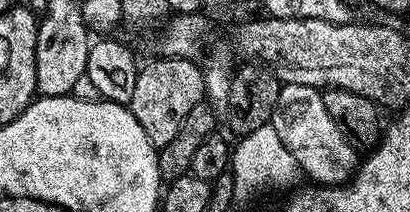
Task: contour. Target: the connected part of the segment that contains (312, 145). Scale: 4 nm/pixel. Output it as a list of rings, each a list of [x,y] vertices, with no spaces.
[[[284,83],[280,97],[277,99],[276,111],[273,113],[271,125],[280,137],[280,141],[284,143],[284,147],[287,147],[289,154],[297,163],[299,170],[304,175],[306,173],[311,182],[322,185],[345,184],[354,175],[358,165],[357,150],[340,131],[335,120],[328,115],[321,90],[306,84]]]

